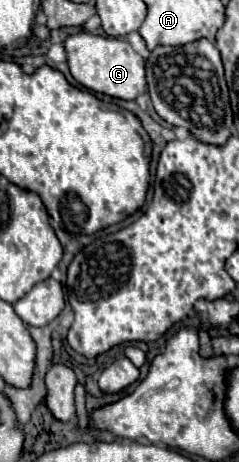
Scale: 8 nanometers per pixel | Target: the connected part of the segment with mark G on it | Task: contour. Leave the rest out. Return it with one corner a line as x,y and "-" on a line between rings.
76,33
66,39
66,53
68,53
68,67
72,77
94,93
104,93
108,97
134,101
138,95
146,91
146,69
144,59
132,49
126,39
114,37
100,37
92,33

